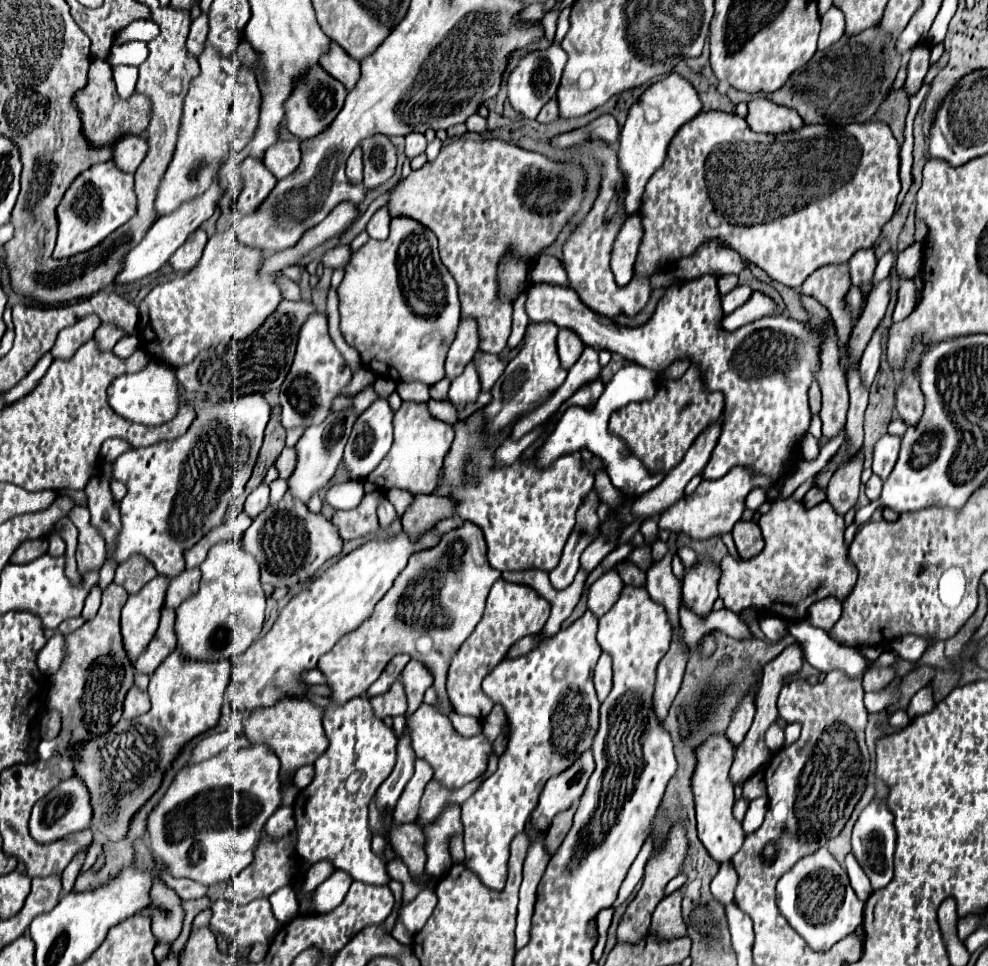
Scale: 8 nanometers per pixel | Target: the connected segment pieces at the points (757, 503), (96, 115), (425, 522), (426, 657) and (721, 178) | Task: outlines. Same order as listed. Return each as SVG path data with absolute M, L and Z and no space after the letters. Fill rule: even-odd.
M752 490L750 496L748 496L748 508L752 508L752 510L760 508L760 506L766 502L768 492L770 492L770 490Z
M94 60L92 68L90 68L90 80L88 84L78 90L72 98L72 104L76 106L80 120L82 120L82 132L86 136L86 140L92 146L110 146L116 136L122 134L142 134L144 128L148 126L148 100L144 100L144 96L134 94L128 100L120 100L116 94L116 84L112 78L112 66L106 60Z
M438 494L416 496L414 504L402 516L404 532L416 540L420 534L426 534L438 520L450 518L456 512L456 500L438 498Z
M464 520L458 528L442 534L434 548L414 552L408 566L394 580L392 588L384 594L368 620L360 628L342 636L336 646L318 660L318 670L326 676L332 690L330 700L335 705L343 705L354 698L364 696L368 686L376 682L386 664L400 652L410 654L420 660L432 674L432 688L438 694L438 706L442 714L452 714L454 708L446 694L446 674L450 660L462 642L472 634L476 624L484 614L484 602L490 586L500 578L500 570L488 564L486 540L482 528ZM428 634L432 638L432 650L420 654L416 650L416 640Z
M710 110L710 112L700 112L696 118L684 124L680 128L678 136L672 138L672 144L668 146L668 156L664 166L660 166L650 182L646 184L646 192L642 198L642 224L644 224L644 240L636 258L634 272L636 274L646 274L650 276L656 266L674 263L674 260L682 256L694 254L694 250L700 246L700 242L708 238L722 238L726 244L736 248L740 256L744 258L746 264L754 262L762 270L768 272L772 280L778 280L786 286L798 288L808 274L812 274L816 268L826 266L826 264L842 264L848 262L848 258L860 250L860 248L872 248L874 242L880 236L882 226L892 218L894 208L896 208L896 196L900 192L900 144L896 142L892 130L888 124L882 122L862 122L862 124L846 124L846 126L828 126L828 124L806 124L796 132L786 132L786 134L756 134L750 130L748 122L742 116L720 112L720 110ZM842 164L846 164L846 174L842 174Z

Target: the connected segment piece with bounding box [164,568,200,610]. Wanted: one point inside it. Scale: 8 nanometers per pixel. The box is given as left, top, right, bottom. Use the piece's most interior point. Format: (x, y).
(186, 584)

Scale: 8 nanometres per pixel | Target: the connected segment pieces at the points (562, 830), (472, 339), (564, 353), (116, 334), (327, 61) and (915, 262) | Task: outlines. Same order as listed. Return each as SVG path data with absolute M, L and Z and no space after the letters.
M572 804L568 810L560 812L560 814L554 818L554 822L550 824L550 828L548 828L548 832L546 832L546 838L544 838L544 846L546 846L546 850L548 850L550 854L554 854L554 852L558 850L558 846L560 846L562 840L564 840L564 836L568 834L568 828L572 826L572 816L574 816L574 812L576 812L576 804Z
M460 320L456 340L452 342L446 358L446 378L454 380L456 376L460 376L476 350L478 350L476 320Z
M562 328L558 334L558 356L560 356L560 362L564 364L564 368L570 368L580 358L582 350L584 350L584 344L582 344L580 336L574 330Z
M100 326L94 334L94 340L98 344L98 350L112 350L112 346L124 336L124 332L120 332L118 328L108 328L108 326Z
M330 42L330 48L328 52L322 54L320 64L324 70L328 70L330 76L340 80L348 90L356 84L356 78L360 78L360 64L352 60L352 56L348 56L344 48L340 48L336 42Z
M914 242L906 250L902 250L898 254L898 262L896 262L898 274L914 278L918 274L918 268L920 268L920 256L922 256L922 244L918 244L918 242Z

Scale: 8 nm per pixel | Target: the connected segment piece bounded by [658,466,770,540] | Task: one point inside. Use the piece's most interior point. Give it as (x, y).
(717, 505)

